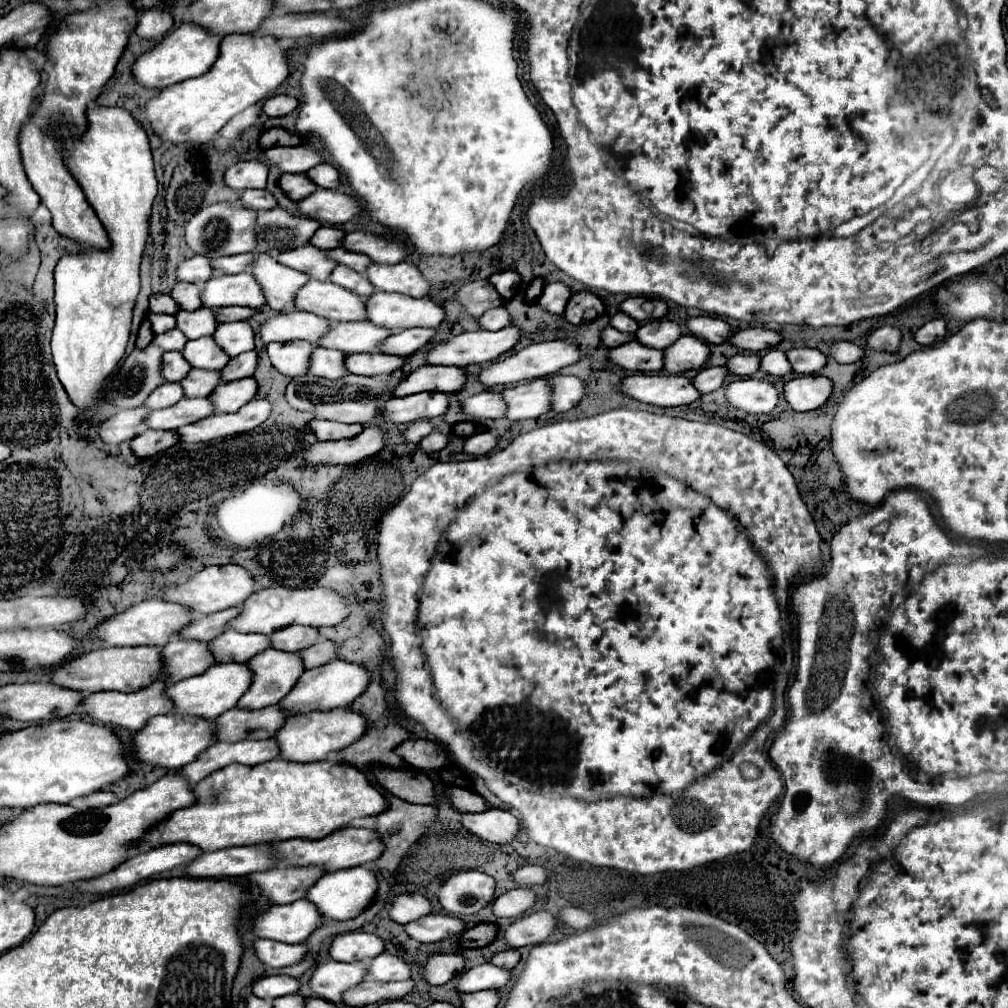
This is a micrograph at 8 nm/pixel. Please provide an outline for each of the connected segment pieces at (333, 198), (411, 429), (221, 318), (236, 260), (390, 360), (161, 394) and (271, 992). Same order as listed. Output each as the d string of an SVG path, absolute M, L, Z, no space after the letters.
M317 188L311 196L297 202L297 210L307 218L315 218L325 224L343 224L359 212L359 204L355 198L339 190Z
M419 420L419 422L413 422L413 424L407 426L403 438L405 438L405 442L415 442L417 444L421 438L425 438L431 432L433 432L433 424L429 420Z
M225 306L215 310L215 320L217 322L237 322L237 320L247 320L251 318L255 310L251 308L243 308L243 306Z
M247 252L247 254L237 254L237 256L223 256L211 262L213 266L213 274L221 276L221 274L238 274L249 270L251 266L251 258L255 254Z
M381 352L373 354L347 354L345 368L349 374L363 374L363 376L377 376L377 374L391 374L403 366L401 356L387 356Z
M165 382L161 386L157 386L149 398L145 400L145 406L149 410L159 410L159 408L167 408L173 406L175 402L179 402L183 398L183 388L179 386L179 382Z
M263 976L253 984L253 994L263 1000L273 1000L295 992L299 992L299 980L291 976Z

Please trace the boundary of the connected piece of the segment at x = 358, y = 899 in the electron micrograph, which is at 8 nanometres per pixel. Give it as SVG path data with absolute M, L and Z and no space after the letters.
M359 866L359 868L351 868L351 870L339 870L335 874L323 874L319 878L319 882L315 882L315 886L311 886L307 890L305 898L317 906L319 914L325 920L335 920L335 918L351 920L369 906L375 892L377 892L375 874L371 874L371 870L367 866Z

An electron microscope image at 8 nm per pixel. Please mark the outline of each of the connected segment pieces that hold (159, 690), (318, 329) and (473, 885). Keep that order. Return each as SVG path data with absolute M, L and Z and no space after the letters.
M153 682L137 692L95 692L83 698L81 702L83 712L89 714L91 718L103 722L105 726L117 726L117 728L125 728L125 730L141 730L143 724L157 716L157 714L167 714L173 712L173 704L165 698L165 686L163 682Z
M281 312L275 318L267 318L261 328L261 340L267 342L289 342L289 340L307 340L311 344L315 344L315 338L319 338L319 334L323 334L323 330L327 330L329 322L315 316L315 314L307 314L307 312Z
M467 870L451 874L439 886L439 904L453 916L477 914L483 906L493 900L495 880L489 874Z

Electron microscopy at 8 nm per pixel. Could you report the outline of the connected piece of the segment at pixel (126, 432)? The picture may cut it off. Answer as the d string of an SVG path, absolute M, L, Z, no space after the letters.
M135 408L135 410L121 410L119 414L107 418L99 426L99 436L107 444L121 444L135 438L135 428L143 424L143 418L149 414L147 408Z

